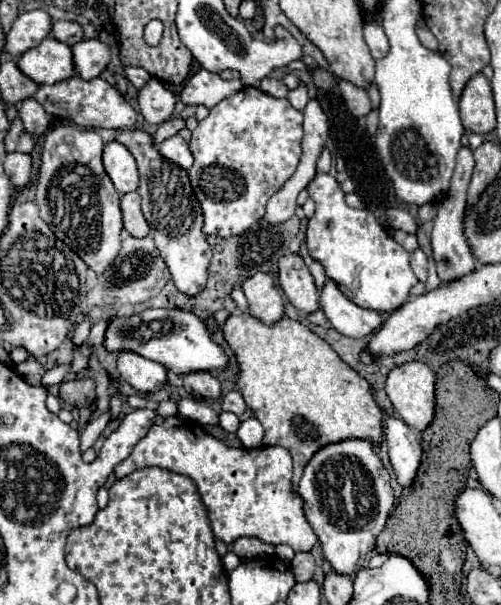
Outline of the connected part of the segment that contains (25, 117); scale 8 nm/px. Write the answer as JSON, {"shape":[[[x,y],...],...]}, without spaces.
{"shape":[[[24,99],[18,105],[18,117],[24,123],[24,129],[32,135],[42,135],[48,125],[50,125],[50,117],[46,115],[46,111],[42,109],[42,105],[36,99]]]}

